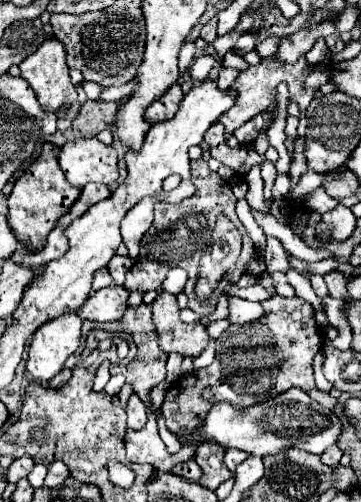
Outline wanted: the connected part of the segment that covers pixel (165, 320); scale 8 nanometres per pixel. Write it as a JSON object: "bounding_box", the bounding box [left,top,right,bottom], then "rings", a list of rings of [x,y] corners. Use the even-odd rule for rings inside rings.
{"bounding_box":[152,292,208,356],"rings":[[[160,292],[152,302],[154,326],[158,332],[160,348],[170,354],[178,352],[180,356],[200,356],[208,346],[208,332],[202,324],[184,324],[180,320],[180,308],[174,294]]]}

